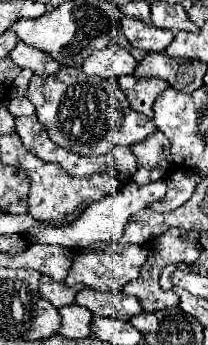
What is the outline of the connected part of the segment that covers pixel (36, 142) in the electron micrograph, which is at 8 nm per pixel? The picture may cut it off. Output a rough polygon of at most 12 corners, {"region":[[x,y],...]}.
{"region":[[36,115],[18,117],[16,133],[32,155],[70,171],[76,157],[54,145]]}

